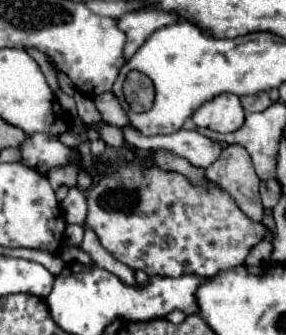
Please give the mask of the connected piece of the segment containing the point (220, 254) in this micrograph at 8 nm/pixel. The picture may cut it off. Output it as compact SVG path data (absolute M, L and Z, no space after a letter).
M138 160L104 174L100 182L90 188L86 226L98 234L102 246L116 260L130 266L132 270L144 270L148 276L196 274L202 278L210 278L216 272L244 264L250 250L264 240L268 230L262 222L250 220L222 188L216 188L212 184L194 186L186 176L178 172L144 166Z

